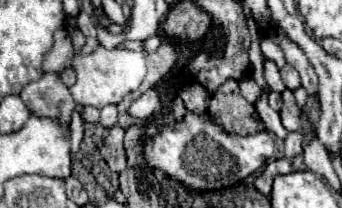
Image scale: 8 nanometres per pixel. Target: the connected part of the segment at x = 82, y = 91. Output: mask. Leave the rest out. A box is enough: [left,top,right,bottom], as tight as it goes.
[70,47,146,107]

